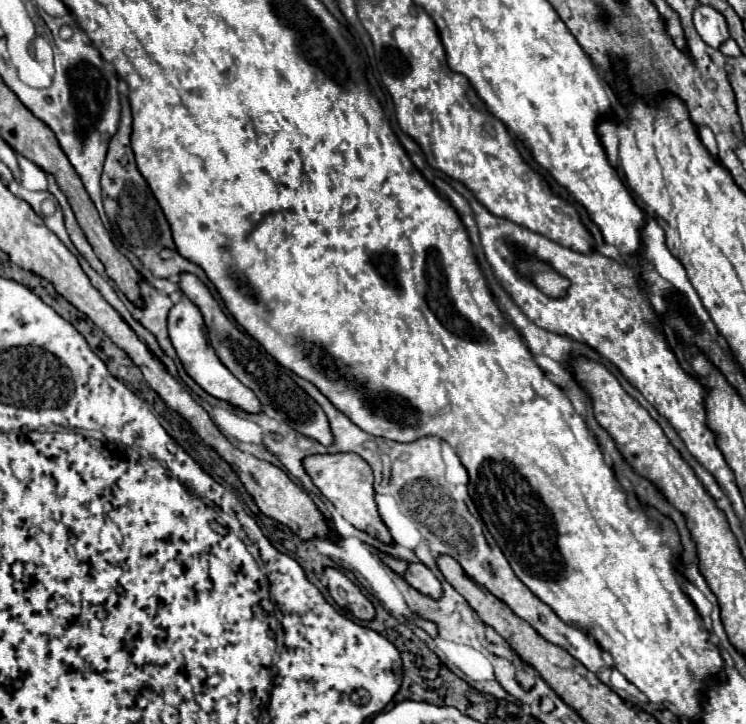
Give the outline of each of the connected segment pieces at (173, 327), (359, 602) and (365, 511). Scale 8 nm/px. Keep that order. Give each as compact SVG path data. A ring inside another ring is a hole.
M181 297L179 303L175 303L169 311L169 319L167 319L167 327L169 327L169 335L171 335L171 343L183 363L183 369L187 371L187 375L201 387L205 389L209 395L229 401L233 407L239 407L247 413L257 413L259 407L259 399L255 397L255 393L249 387L243 387L243 383L239 383L239 379L235 379L235 375L231 375L231 371L227 371L227 367L223 367L223 363L219 363L219 357L215 355L213 347L207 345L207 333L203 327L203 315L199 315L199 309L187 299Z
M325 569L325 577L329 577L327 589L339 607L343 607L361 621L371 621L375 617L373 603L361 593L361 589L347 575L343 575L337 569Z
M319 453L319 455L309 455L303 459L303 467L307 471L307 475L311 477L311 481L315 483L315 487L323 493L323 497L327 497L333 507L357 529L369 533L371 537L383 541L383 543L393 543L379 511L377 511L377 503L375 503L375 491L373 491L373 471L371 467L355 453L335 453L335 455L327 455L327 453Z

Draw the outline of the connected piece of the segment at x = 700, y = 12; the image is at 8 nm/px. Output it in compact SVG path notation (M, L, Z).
M697 5L693 11L693 25L699 33L699 37L709 45L709 47L719 47L725 39L729 39L729 29L727 21L719 11L707 5Z

